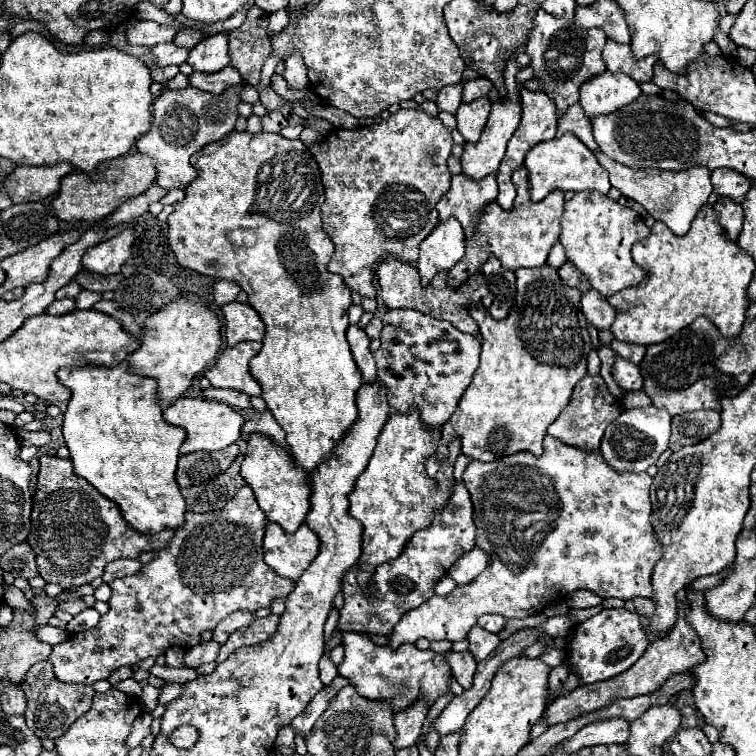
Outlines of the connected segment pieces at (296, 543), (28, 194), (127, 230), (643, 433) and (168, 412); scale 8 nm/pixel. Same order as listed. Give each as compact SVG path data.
M269 522L263 550L265 564L281 578L295 582L319 554L319 538L305 524L295 534L287 534L281 526Z
M55 162L47 166L17 166L5 180L5 192L13 204L39 202L53 196L61 188L63 176L75 168L69 162Z
M127 224L117 236L89 248L83 256L83 268L99 274L117 274L125 260L131 256L131 246L135 240L135 230Z
M633 408L625 410L609 428L601 440L601 454L609 466L617 472L645 472L667 450L671 438L671 416L663 408Z
M179 398L163 410L163 418L165 418L165 422L169 422L173 426L181 426L187 432L187 438L181 446L181 454L189 454L189 452L197 452L197 450L207 450L207 452L223 450L229 444L239 440L241 426L245 422L243 416L237 410L233 410L231 406L227 406L223 402L205 400L205 398Z

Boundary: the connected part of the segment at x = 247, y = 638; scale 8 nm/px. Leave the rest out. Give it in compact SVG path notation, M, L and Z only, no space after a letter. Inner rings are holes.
M269 614L265 618L257 618L253 624L245 626L245 628L233 632L233 636L225 642L225 646L221 646L221 652L217 656L217 662L227 660L227 656L231 652L235 652L237 648L241 648L241 646L253 646L253 644L265 642L277 630L277 624L279 624L279 616Z

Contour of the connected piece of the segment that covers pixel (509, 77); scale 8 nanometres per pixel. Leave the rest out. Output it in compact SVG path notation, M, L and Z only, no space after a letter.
M509 58L507 68L505 68L505 82L511 88L511 92L515 92L515 76L517 76L517 72L519 72L519 66L517 66L515 58Z

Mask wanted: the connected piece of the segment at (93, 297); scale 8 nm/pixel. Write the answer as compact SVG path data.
M83 290L75 302L77 302L77 308L93 308L95 302L101 300L101 294L99 292L89 292L89 290Z

